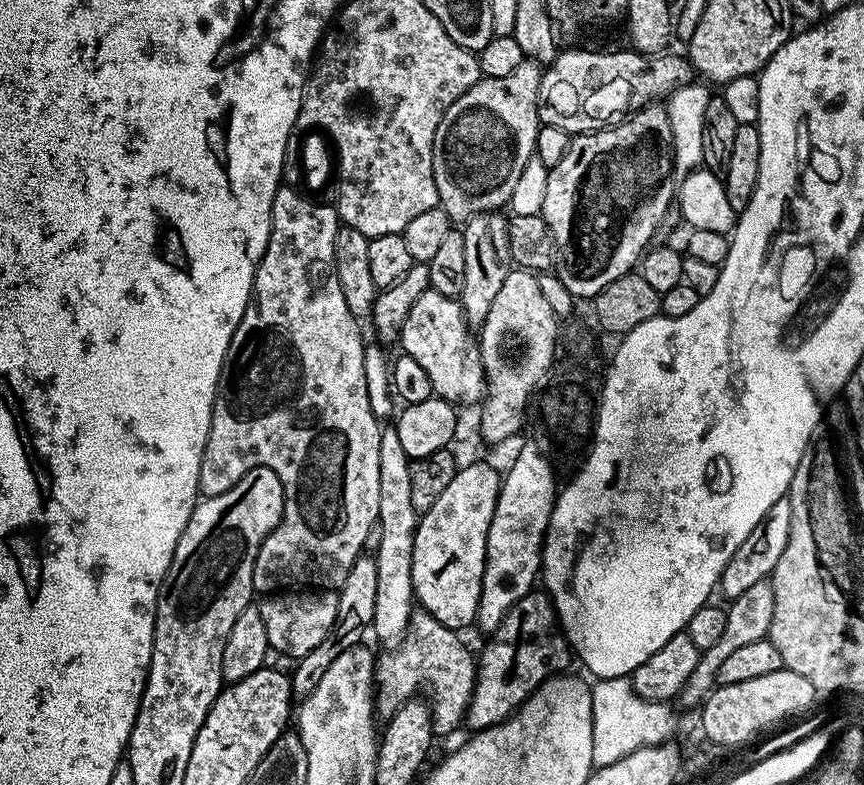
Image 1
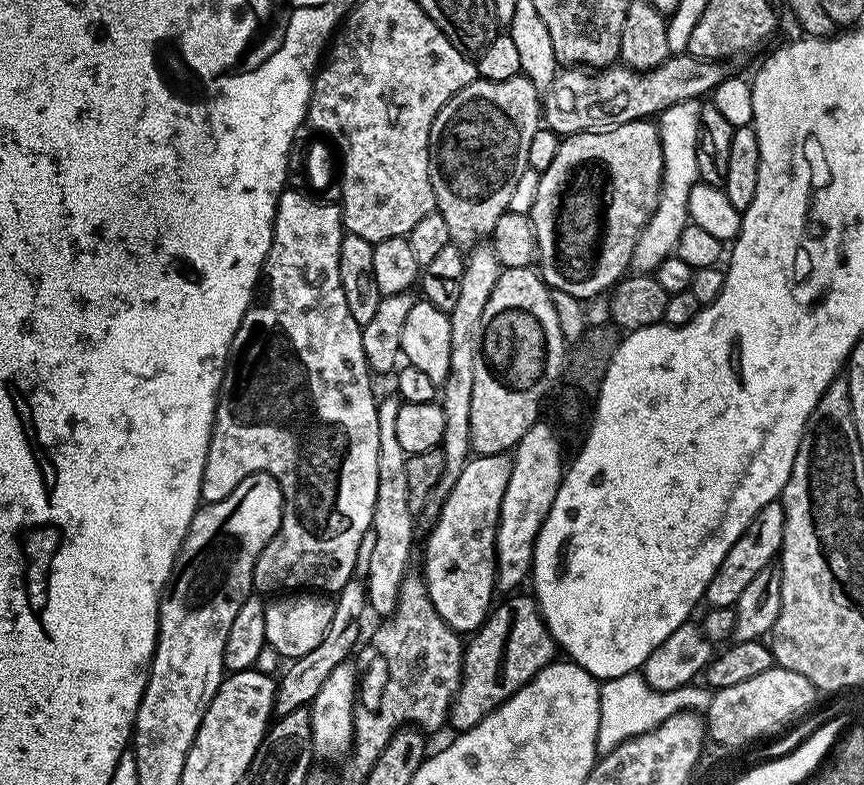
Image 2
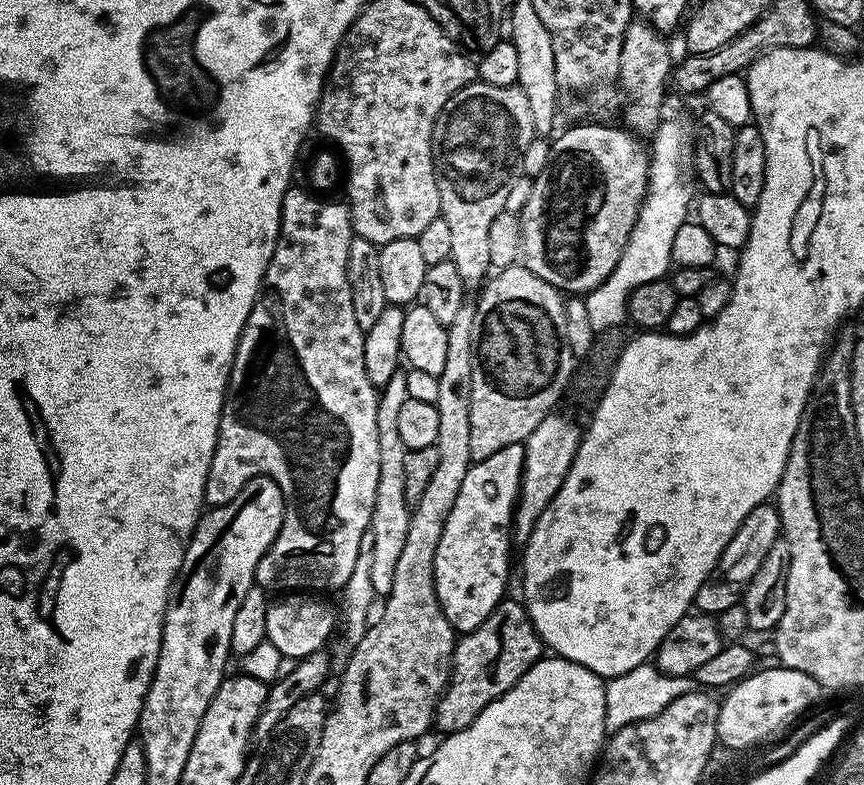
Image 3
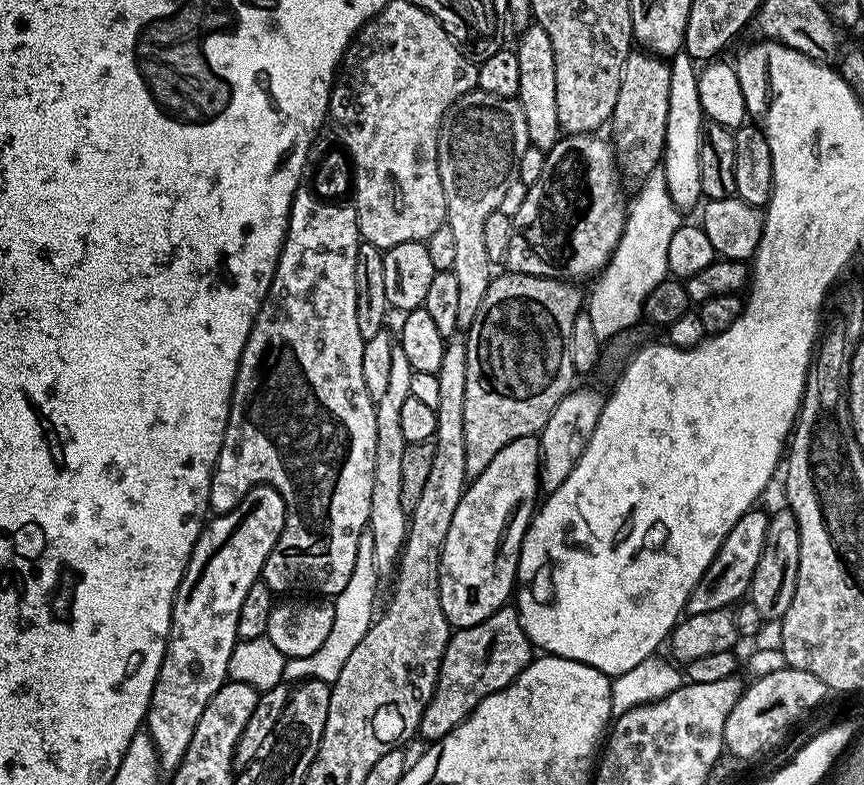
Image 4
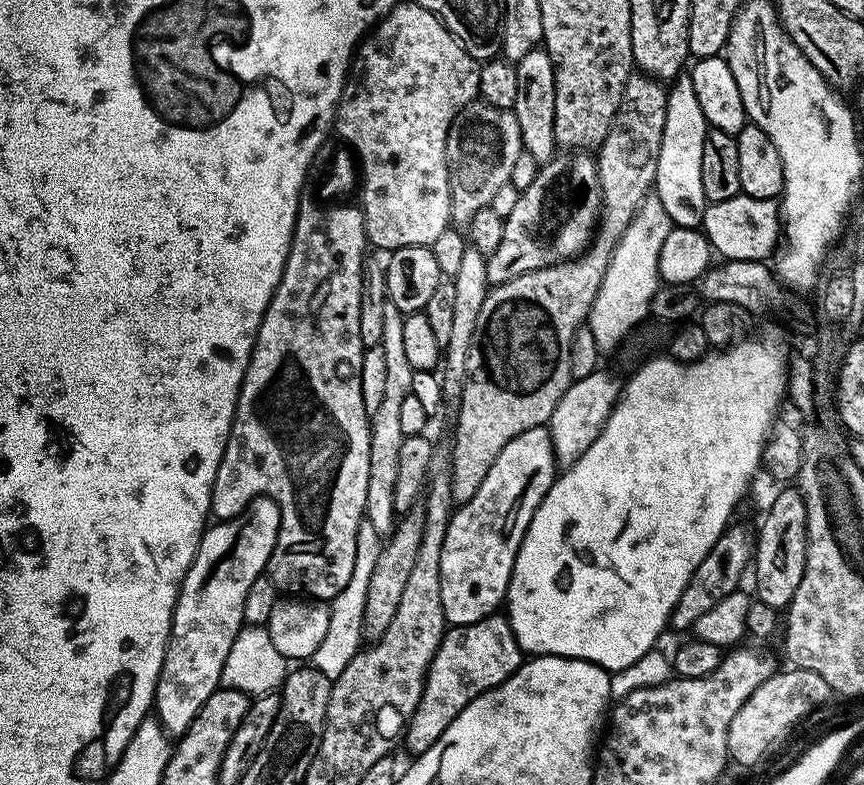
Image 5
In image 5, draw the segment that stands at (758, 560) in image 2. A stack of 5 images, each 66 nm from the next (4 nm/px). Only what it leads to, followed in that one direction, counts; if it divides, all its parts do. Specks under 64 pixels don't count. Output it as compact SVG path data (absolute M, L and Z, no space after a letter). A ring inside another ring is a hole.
M733 523L728 531L718 538L718 542L710 550L710 554L706 554L706 558L702 558L702 562L694 570L686 590L682 590L682 598L678 598L672 611L671 627L687 633L694 626L694 622L698 622L698 618L702 618L702 614L706 614L706 610L718 606L718 602L722 602L722 598L726 598L726 594L737 591L741 587L740 579L743 578L744 571L747 568L749 571L750 565L753 563L755 550L756 532L748 529L744 524Z

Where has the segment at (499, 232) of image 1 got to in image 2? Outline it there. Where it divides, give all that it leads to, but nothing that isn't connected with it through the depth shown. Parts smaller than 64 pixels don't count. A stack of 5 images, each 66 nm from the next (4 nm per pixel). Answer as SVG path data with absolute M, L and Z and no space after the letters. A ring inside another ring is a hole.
M481 242L467 253L462 274L462 290L458 294L458 302L448 317L451 328L450 338L450 370L442 385L442 395L438 403L446 414L446 430L442 434L440 447L444 449L446 466L442 470L442 478L430 494L424 511L419 513L421 525L431 526L436 523L444 499L450 494L454 482L458 482L458 474L462 474L465 464L470 459L472 443L470 442L470 398L474 394L474 358L478 354L478 346L482 342L482 310L486 310L486 302L490 302L490 294L498 282L502 267L498 254L491 243Z

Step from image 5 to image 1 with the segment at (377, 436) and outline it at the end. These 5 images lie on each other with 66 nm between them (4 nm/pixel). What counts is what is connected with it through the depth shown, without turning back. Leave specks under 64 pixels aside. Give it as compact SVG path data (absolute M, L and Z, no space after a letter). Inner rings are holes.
M388 426L383 429L380 433L380 449L378 450L378 514L376 515L376 522L378 525L378 536L380 532L380 541L376 544L374 549L374 555L376 558L376 565L378 566L378 598L374 602L374 618L372 619L370 628L378 639L384 643L384 646L394 646L401 638L406 634L406 626L410 622L414 611L414 593L412 591L412 555L414 554L414 534L416 533L416 525L418 523L418 514L414 510L410 499L410 461L406 450L402 450L402 442L398 442L398 434L396 433L395 427Z

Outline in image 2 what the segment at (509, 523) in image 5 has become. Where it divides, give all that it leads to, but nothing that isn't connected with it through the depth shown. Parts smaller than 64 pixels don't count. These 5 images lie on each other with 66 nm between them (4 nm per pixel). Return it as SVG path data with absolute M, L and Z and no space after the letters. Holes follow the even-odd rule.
M495 452L489 456L473 455L465 464L462 474L458 474L458 482L444 499L444 505L436 523L431 525L428 541L424 544L424 568L422 575L430 602L434 602L434 610L451 626L455 632L471 634L488 619L493 607L492 595L497 595L496 587L496 527L500 525L500 507L502 494L506 494L506 486L510 482L512 469L511 455Z

